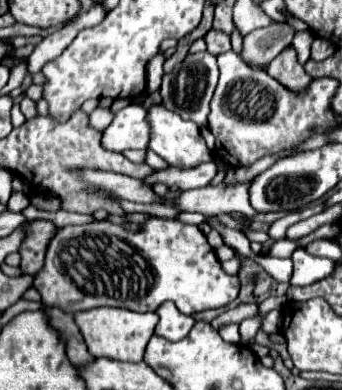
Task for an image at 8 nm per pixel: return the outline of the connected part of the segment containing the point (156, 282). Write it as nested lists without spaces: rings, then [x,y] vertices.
[[[148,218],[140,224],[140,230],[132,232],[108,220],[92,220],[82,226],[62,226],[54,232],[44,266],[36,272],[32,286],[40,292],[42,304],[68,314],[98,306],[154,312],[166,300],[172,300],[182,314],[194,314],[224,308],[236,300],[240,278],[222,272],[214,248],[194,224]]]

